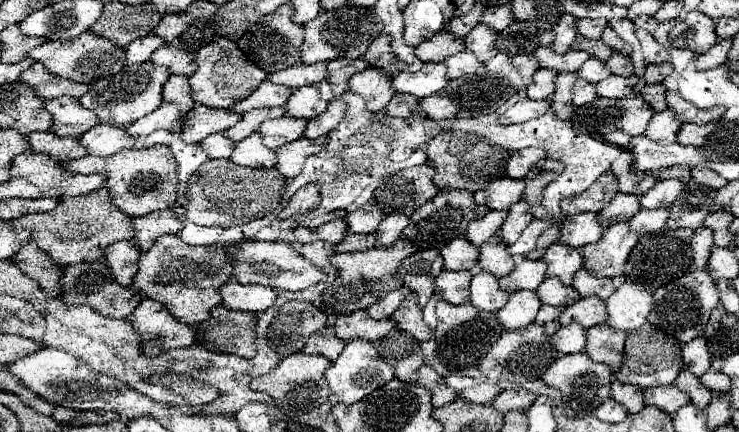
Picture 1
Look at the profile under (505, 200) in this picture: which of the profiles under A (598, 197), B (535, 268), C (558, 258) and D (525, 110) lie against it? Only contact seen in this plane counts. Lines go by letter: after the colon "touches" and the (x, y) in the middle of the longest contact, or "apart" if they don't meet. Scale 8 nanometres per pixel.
A: apart
B: apart
C: apart
D: apart

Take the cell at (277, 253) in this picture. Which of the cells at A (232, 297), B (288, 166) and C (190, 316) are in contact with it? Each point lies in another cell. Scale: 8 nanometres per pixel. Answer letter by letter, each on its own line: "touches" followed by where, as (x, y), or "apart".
A: touches (256, 284)
B: apart
C: touches (232, 263)

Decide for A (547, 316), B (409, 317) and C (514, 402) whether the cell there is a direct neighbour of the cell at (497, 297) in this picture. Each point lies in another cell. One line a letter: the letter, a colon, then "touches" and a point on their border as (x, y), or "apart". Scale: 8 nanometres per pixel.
A: apart
B: apart
C: apart

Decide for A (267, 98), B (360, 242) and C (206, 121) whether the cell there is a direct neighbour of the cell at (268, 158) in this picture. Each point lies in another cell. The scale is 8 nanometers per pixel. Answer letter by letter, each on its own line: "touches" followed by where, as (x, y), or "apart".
A: apart
B: apart
C: apart

